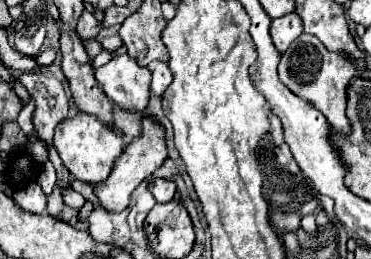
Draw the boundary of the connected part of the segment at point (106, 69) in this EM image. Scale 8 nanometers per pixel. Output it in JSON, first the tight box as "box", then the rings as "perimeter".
{"box":[96,54,150,110],"perimeter":[[[128,54],[114,56],[96,70],[104,94],[124,110],[144,110],[150,96],[150,70],[138,66]]]}

